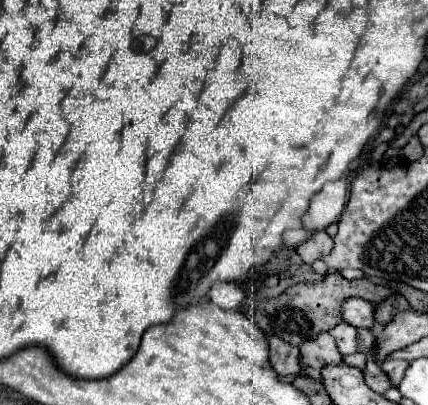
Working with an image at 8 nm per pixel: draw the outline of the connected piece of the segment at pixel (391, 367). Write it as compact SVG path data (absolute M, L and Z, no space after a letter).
M384 360L384 362L378 362L378 366L388 376L390 384L392 386L398 386L400 384L400 378L404 376L404 370L408 368L408 362L404 362L404 360Z

